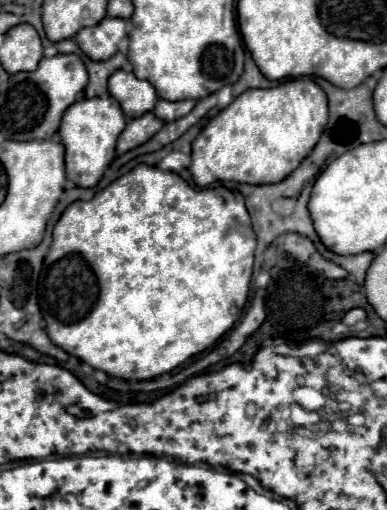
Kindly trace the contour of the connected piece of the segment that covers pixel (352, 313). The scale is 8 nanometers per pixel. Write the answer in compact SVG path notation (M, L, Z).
M352 308L352 310L348 310L348 312L344 314L344 318L342 318L342 322L344 322L346 326L352 326L352 324L362 322L362 320L366 320L366 310L364 310L364 308Z

